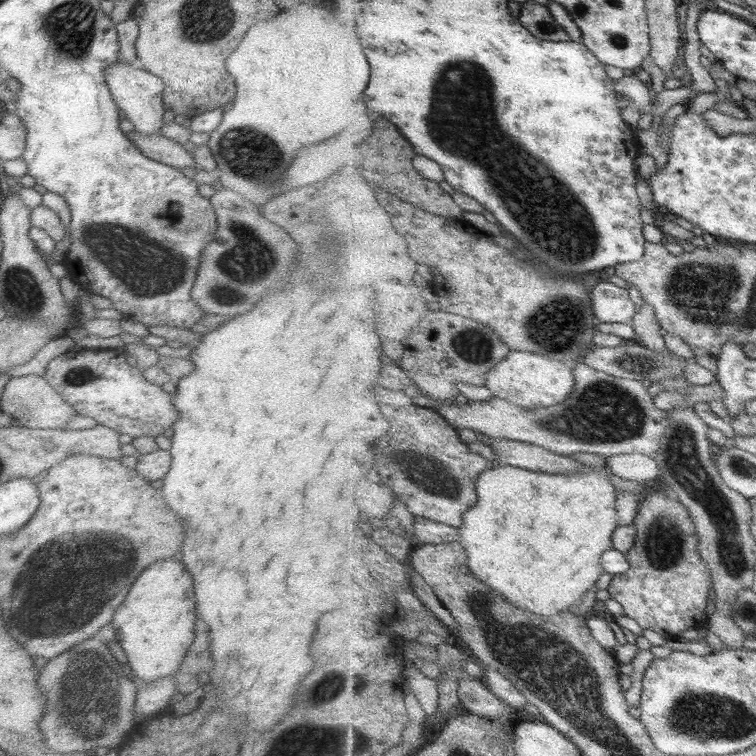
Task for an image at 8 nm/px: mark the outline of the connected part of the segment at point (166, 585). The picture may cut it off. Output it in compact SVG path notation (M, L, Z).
M168 558L150 564L134 582L122 606L112 618L117 641L122 644L136 684L150 684L178 672L188 646L194 640L196 600L190 572L182 562Z

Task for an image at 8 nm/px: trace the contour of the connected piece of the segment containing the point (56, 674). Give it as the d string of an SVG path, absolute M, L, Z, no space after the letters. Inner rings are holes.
M97 636L86 638L50 660L38 686L46 692L46 712L40 720L40 730L48 748L60 754L68 752L92 753L92 748L119 748L128 732L135 728L136 684L125 676L106 641Z

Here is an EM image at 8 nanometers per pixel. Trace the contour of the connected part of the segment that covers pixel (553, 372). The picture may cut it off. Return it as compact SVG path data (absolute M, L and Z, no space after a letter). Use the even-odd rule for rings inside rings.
M513 351L496 365L490 372L486 386L492 389L496 397L529 409L558 406L576 390L575 368L560 360L552 360L534 352Z

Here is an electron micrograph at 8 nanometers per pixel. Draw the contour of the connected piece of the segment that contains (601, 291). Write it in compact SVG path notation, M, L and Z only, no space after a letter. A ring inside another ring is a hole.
M601 281L594 289L594 313L601 323L633 324L639 307L624 289L609 281Z

